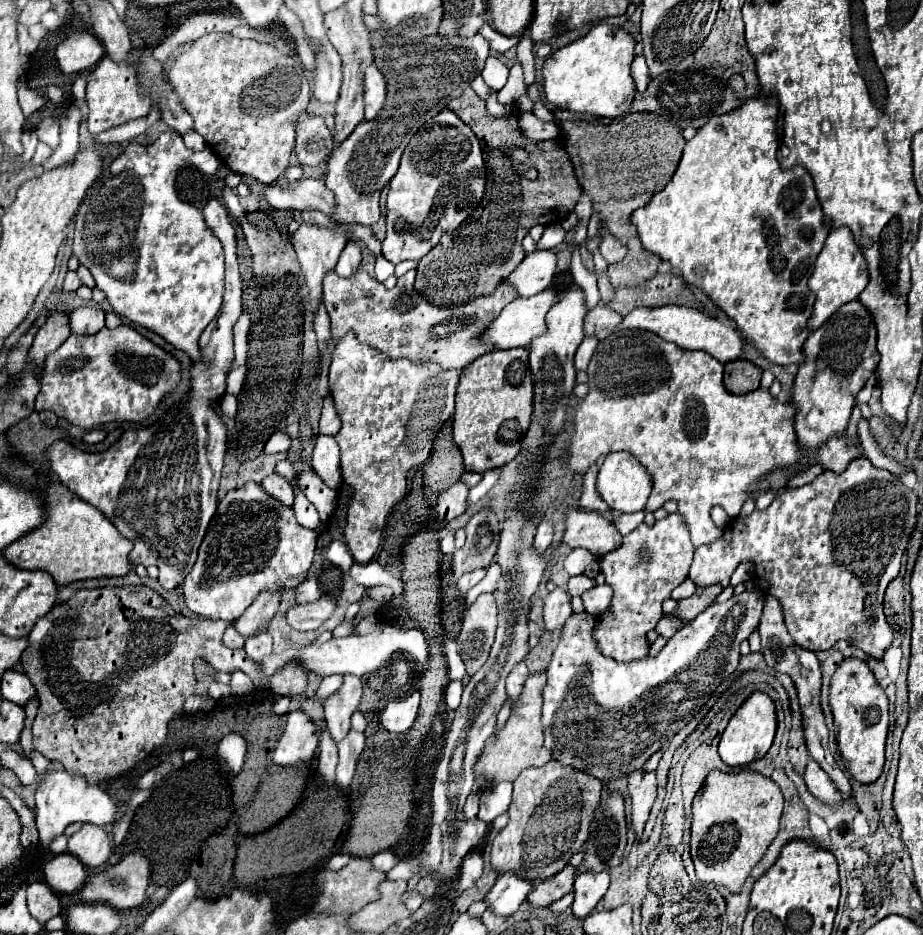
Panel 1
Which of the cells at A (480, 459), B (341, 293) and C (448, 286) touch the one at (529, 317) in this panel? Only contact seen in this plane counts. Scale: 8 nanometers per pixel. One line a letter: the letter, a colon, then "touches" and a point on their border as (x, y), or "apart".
A: touches (511, 347)
B: touches (492, 323)
C: apart

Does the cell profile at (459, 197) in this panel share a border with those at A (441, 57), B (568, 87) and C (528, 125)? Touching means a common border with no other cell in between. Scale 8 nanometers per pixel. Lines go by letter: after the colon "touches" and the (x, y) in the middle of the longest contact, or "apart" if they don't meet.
A: touches (409, 141)
B: apart
C: apart

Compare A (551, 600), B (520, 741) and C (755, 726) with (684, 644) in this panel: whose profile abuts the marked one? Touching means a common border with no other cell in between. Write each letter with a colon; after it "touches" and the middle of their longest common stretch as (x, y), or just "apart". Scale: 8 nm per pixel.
A: touches (566, 621)
B: touches (541, 716)
C: apart

